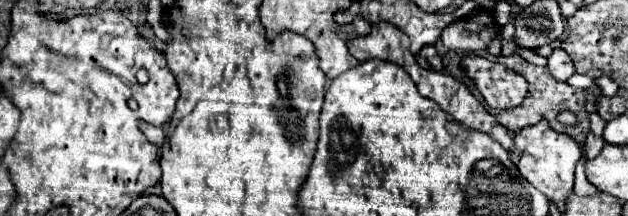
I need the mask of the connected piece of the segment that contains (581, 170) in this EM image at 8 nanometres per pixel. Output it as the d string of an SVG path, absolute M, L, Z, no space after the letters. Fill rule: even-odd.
M581 145L581 159L577 161L577 169L575 169L575 193L577 193L577 195L595 195L595 193L597 193L597 187L593 187L593 185L587 181L585 163L587 163L585 145Z

